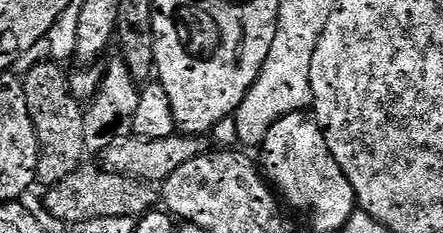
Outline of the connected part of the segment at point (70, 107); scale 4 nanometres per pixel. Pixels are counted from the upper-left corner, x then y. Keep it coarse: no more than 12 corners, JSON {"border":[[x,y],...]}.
{"border":[[56,62],[23,73],[37,185],[85,159],[84,108]]}

